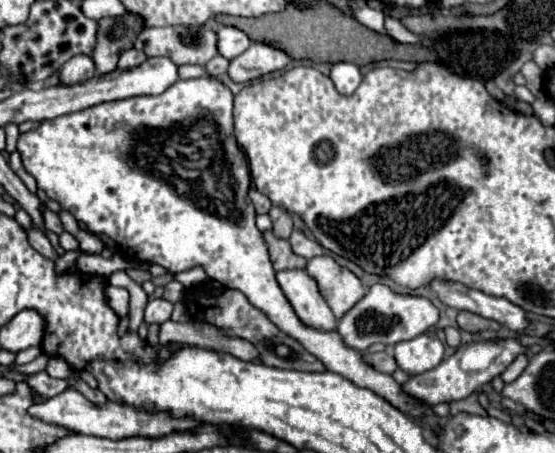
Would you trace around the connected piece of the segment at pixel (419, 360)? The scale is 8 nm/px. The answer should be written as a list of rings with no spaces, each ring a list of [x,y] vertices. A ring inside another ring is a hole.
[[[425,332],[413,340],[393,346],[397,366],[409,374],[421,374],[441,364],[443,344],[433,332]]]

